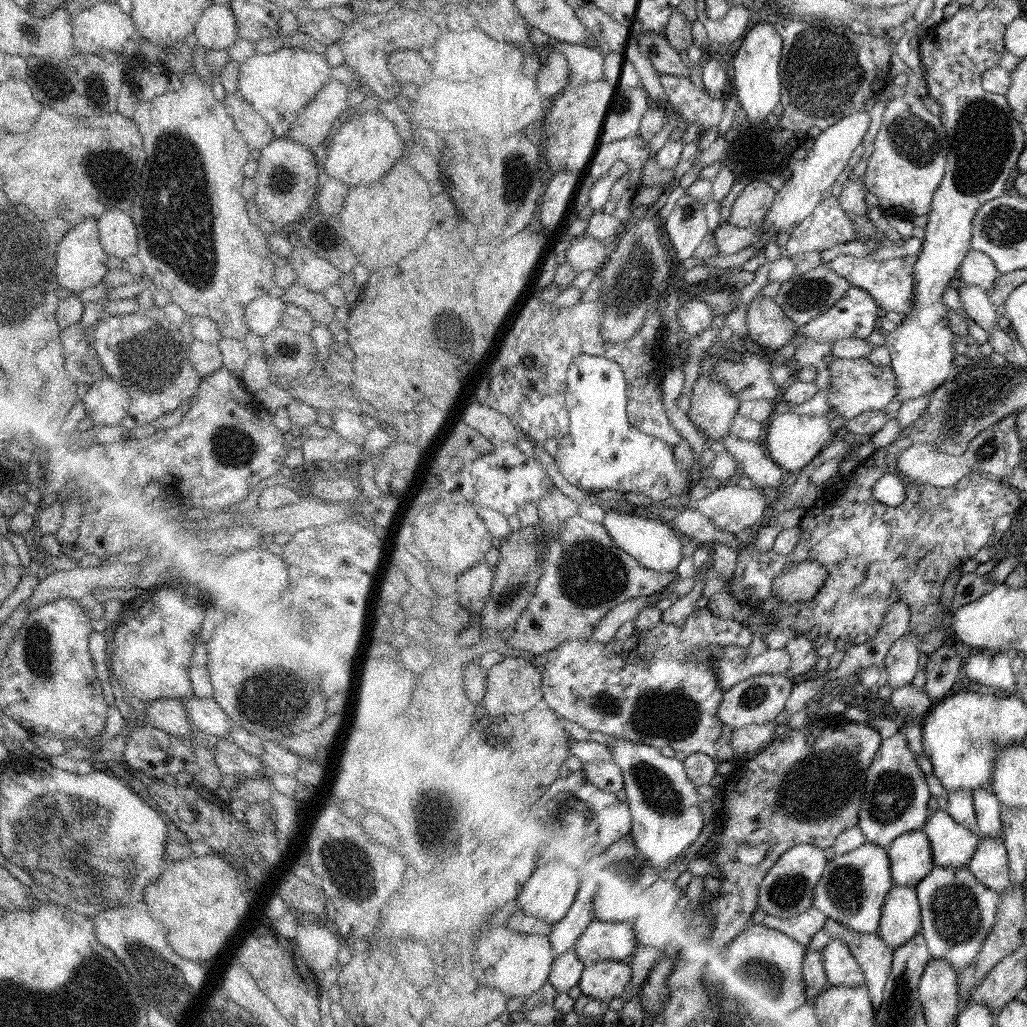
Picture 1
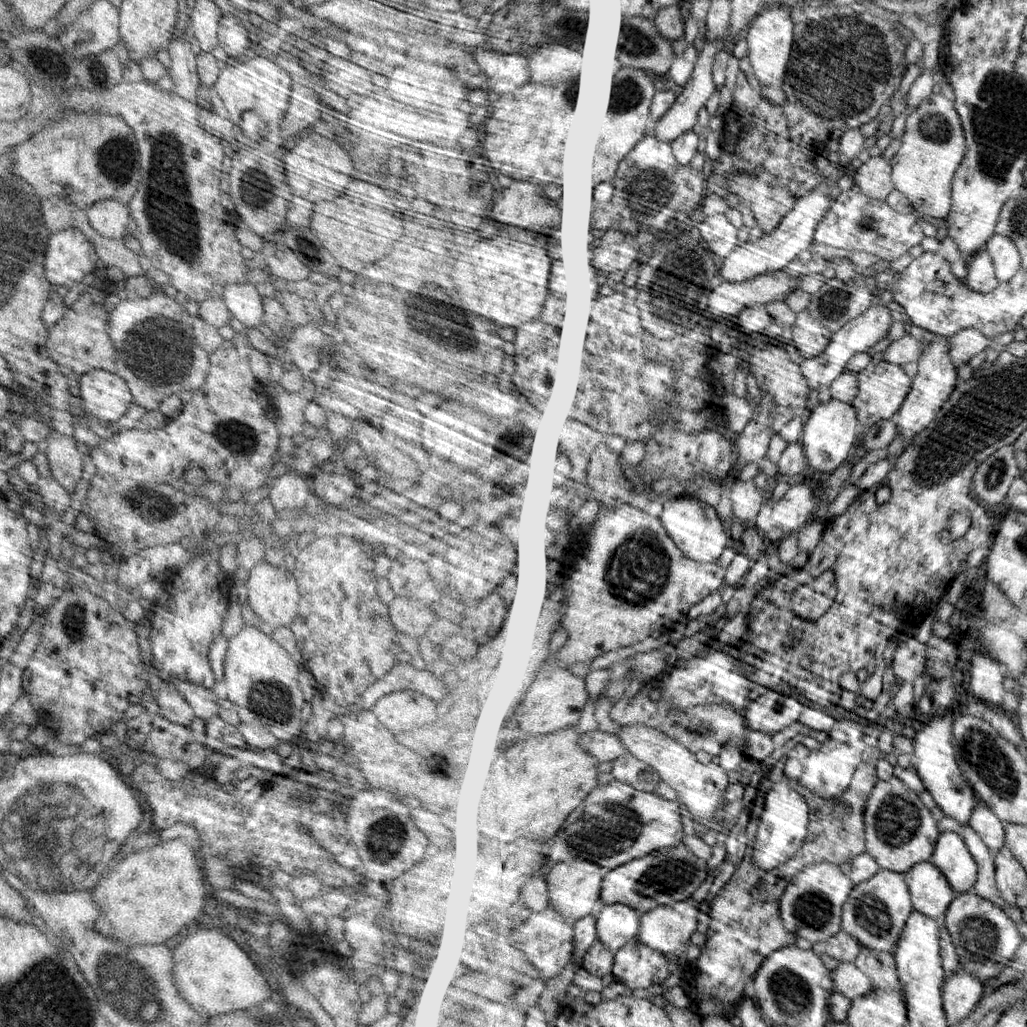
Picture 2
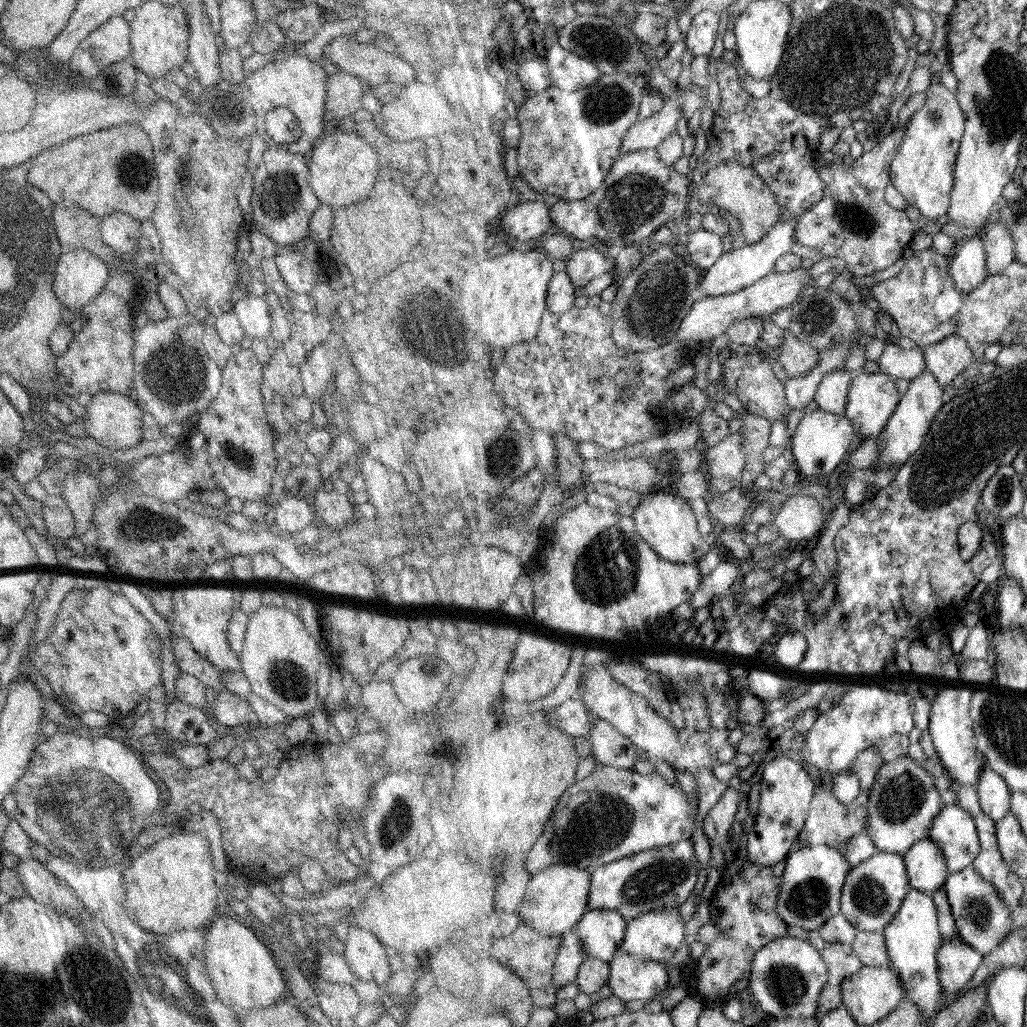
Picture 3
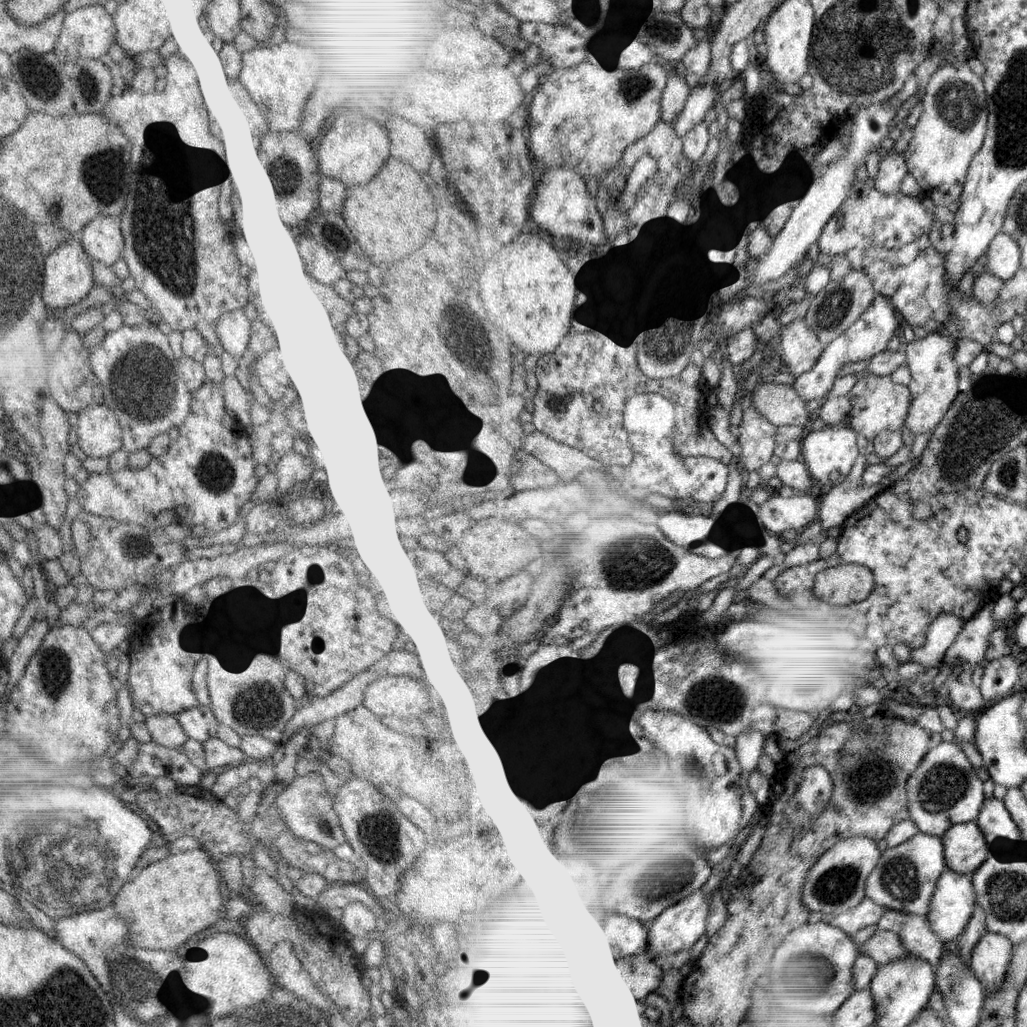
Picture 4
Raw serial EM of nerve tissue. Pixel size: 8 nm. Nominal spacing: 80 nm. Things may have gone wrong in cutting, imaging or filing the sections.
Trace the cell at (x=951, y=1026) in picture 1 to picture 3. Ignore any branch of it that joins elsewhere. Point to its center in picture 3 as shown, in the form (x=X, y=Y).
(x=960, y=961)

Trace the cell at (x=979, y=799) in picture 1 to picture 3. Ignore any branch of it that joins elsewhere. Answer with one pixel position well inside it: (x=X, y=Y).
(x=995, y=797)

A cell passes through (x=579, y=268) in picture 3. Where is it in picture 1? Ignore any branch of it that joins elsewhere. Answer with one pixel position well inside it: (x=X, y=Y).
(x=587, y=254)

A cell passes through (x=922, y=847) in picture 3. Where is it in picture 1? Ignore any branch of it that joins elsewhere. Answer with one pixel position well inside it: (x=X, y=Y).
(x=912, y=856)

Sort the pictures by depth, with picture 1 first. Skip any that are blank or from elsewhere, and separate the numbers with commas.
1, 4, 2, 3

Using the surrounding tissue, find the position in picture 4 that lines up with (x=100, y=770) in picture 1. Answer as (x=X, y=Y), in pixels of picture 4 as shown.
(x=97, y=788)

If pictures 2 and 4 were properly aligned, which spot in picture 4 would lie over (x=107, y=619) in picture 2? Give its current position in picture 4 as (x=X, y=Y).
(x=92, y=661)

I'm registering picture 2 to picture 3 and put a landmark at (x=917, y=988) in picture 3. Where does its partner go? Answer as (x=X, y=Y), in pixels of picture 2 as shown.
(x=917, y=1007)

